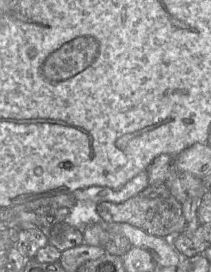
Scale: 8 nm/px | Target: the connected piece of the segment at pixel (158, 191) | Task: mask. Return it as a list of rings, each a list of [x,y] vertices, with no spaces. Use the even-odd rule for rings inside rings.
[[[165,184],[148,185],[140,193],[122,203],[100,202],[96,206],[96,211],[106,223],[127,223],[157,237],[170,239],[188,228],[181,203]]]

